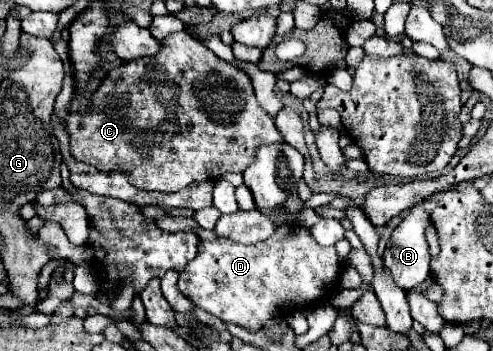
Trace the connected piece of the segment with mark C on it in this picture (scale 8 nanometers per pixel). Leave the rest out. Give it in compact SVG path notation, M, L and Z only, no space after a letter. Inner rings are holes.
M187 31L163 39L163 49L157 55L141 57L113 69L91 97L91 107L83 113L73 111L67 115L67 131L71 137L71 155L77 161L101 171L127 171L135 187L165 193L175 193L207 179L215 181L223 173L241 173L253 163L255 151L261 145L283 143L273 117L257 103L249 75L219 59Z

